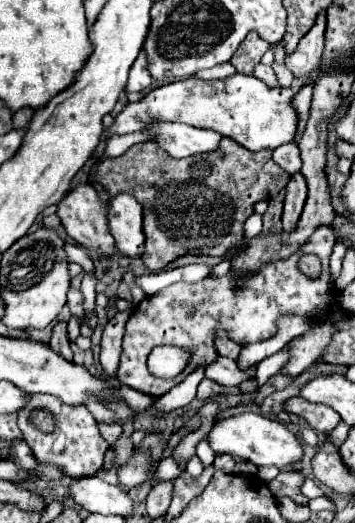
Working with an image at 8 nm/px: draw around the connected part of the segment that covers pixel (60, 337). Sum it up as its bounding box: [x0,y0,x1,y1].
[49,322,73,360]

